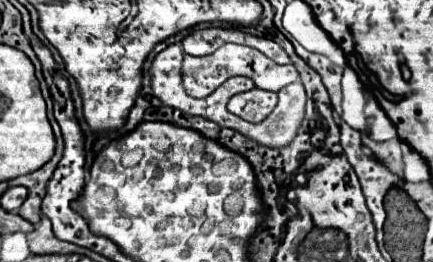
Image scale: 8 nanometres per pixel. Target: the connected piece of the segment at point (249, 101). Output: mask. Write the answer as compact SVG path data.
M251 89L229 99L227 109L249 123L261 123L277 105L277 93Z

